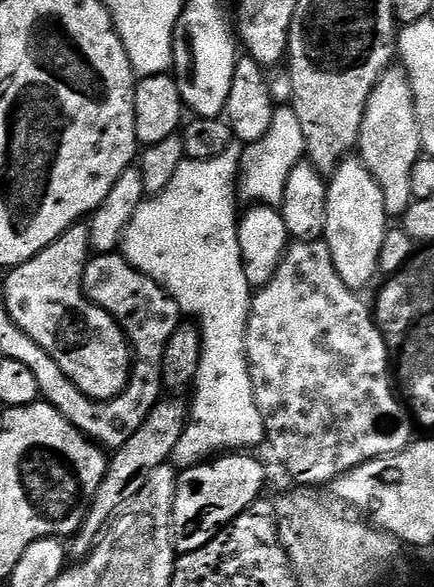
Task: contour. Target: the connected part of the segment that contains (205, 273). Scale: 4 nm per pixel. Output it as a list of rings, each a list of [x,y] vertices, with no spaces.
[[[233,140],[229,148],[225,148],[225,152],[213,160],[184,160],[177,172],[173,172],[173,180],[169,180],[167,187],[160,194],[148,197],[137,208],[137,212],[133,212],[133,220],[129,220],[129,228],[123,233],[121,243],[121,253],[127,262],[163,287],[175,299],[180,311],[199,327],[203,351],[193,383],[195,399],[190,399],[187,426],[181,432],[181,440],[177,440],[177,448],[173,448],[170,457],[170,461],[180,471],[198,466],[220,452],[243,452],[251,448],[247,446],[264,445],[267,436],[257,400],[253,396],[253,380],[247,371],[245,352],[245,328],[249,320],[253,287],[249,280],[245,280],[239,243],[241,214],[235,211],[239,166],[243,163],[244,149],[244,143]]]

